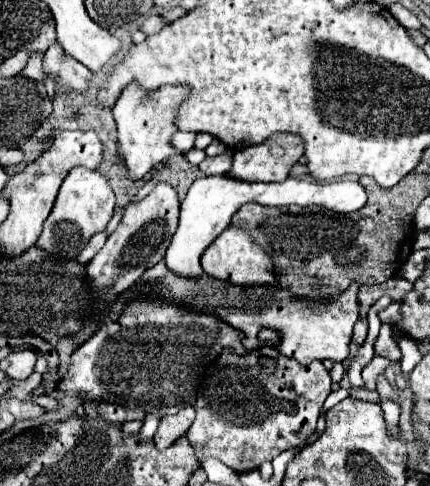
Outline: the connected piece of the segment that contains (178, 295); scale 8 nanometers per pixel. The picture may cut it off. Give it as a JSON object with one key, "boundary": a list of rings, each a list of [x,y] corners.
{"boundary":[[[174,272],[160,284],[160,292],[170,302],[184,302],[186,308],[198,312],[210,312],[220,320],[228,322],[230,326],[242,330],[246,334],[244,346],[256,348],[258,346],[258,330],[260,328],[274,328],[282,332],[282,340],[278,350],[298,360],[300,364],[310,364],[312,360],[332,360],[344,362],[350,356],[350,342],[354,324],[359,319],[358,284],[352,284],[348,290],[340,292],[338,298],[326,304],[316,304],[314,310],[308,308],[306,302],[294,300],[294,294],[282,286],[258,286],[258,288],[240,288],[210,276],[202,276],[198,280],[176,276]]]}

